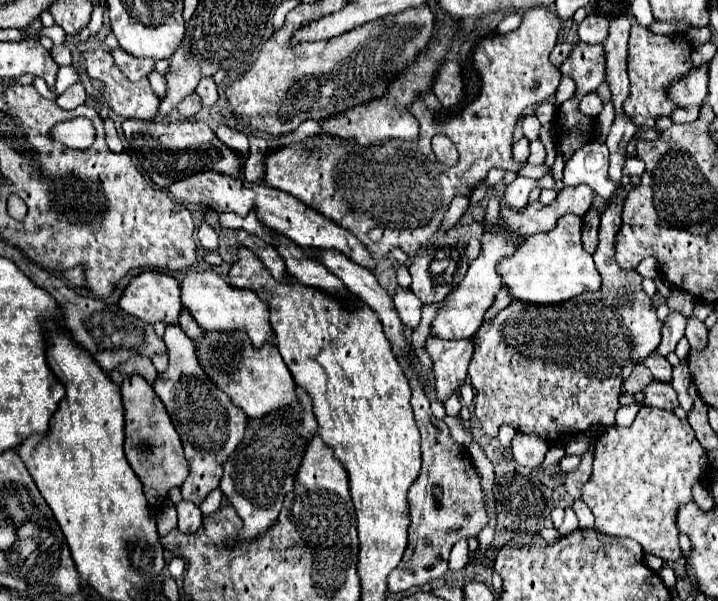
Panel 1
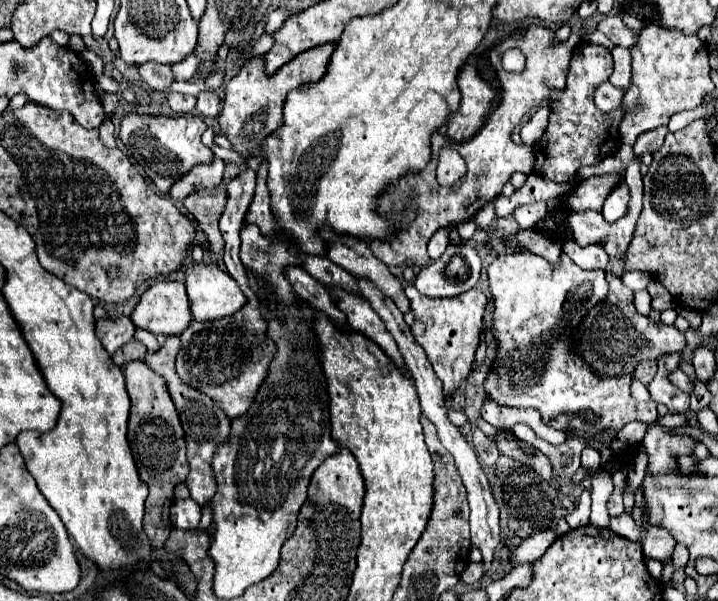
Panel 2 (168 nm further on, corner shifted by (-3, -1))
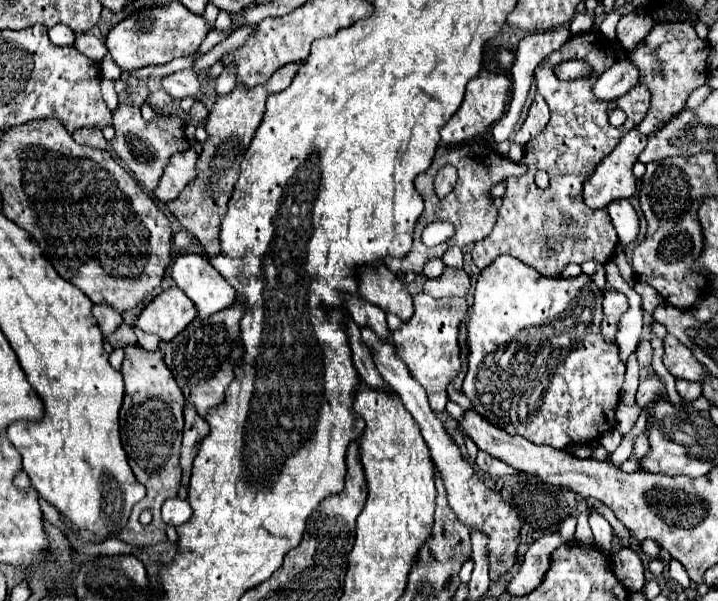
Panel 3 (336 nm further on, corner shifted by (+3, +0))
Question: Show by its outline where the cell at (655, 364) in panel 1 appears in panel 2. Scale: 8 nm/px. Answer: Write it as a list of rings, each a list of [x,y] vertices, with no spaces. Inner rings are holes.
[[[680,369],[672,371],[672,373],[668,375],[668,379],[670,379],[672,385],[676,385],[678,389],[682,389],[682,391],[692,391],[692,381],[690,381]]]

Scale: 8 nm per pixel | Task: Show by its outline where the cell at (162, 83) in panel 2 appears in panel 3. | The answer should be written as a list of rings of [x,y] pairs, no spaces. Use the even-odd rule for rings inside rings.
[[[180,70],[180,72],[168,74],[166,78],[162,78],[162,88],[176,100],[190,96],[200,102],[204,98],[200,78],[192,70]]]

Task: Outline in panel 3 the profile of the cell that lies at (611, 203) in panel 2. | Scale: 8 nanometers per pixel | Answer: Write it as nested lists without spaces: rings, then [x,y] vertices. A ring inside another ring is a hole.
[[[628,200],[610,202],[606,208],[608,208],[610,218],[612,218],[612,222],[614,222],[614,230],[616,230],[616,234],[618,234],[620,246],[626,248],[626,246],[628,246],[630,242],[634,242],[636,236],[638,236],[638,228],[640,228],[638,214],[636,214],[634,206],[632,206]]]

